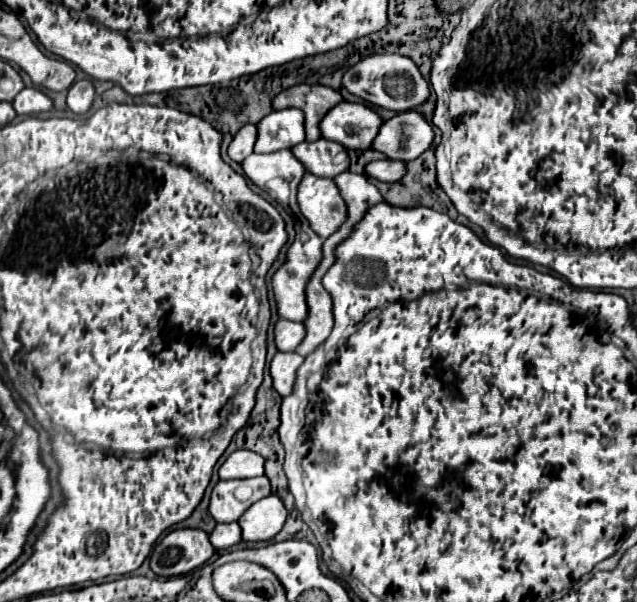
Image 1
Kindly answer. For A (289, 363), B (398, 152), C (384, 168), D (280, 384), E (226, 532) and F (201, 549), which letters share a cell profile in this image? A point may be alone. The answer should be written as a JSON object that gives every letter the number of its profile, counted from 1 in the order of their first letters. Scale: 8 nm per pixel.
{"A":1,"B":2,"C":3,"D":1,"E":4,"F":5}

